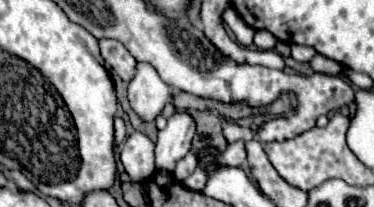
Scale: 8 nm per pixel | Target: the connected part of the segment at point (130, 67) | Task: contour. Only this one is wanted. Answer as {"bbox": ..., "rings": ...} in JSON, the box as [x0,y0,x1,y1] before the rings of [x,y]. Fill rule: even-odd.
{"bbox":[100,38,136,82],"rings":[[[102,38],[100,40],[100,52],[102,52],[102,58],[108,64],[108,68],[114,70],[122,80],[130,82],[134,78],[136,60],[132,58],[132,54],[118,40]]]}

